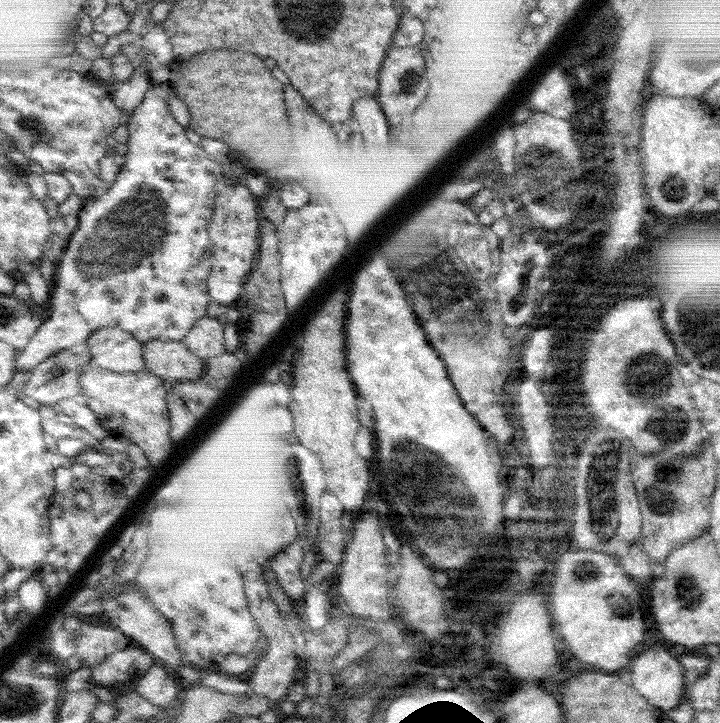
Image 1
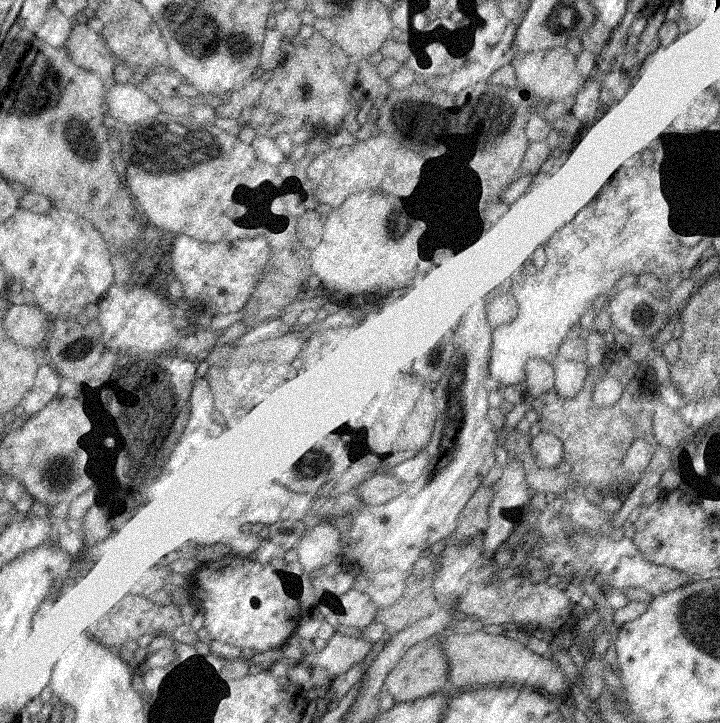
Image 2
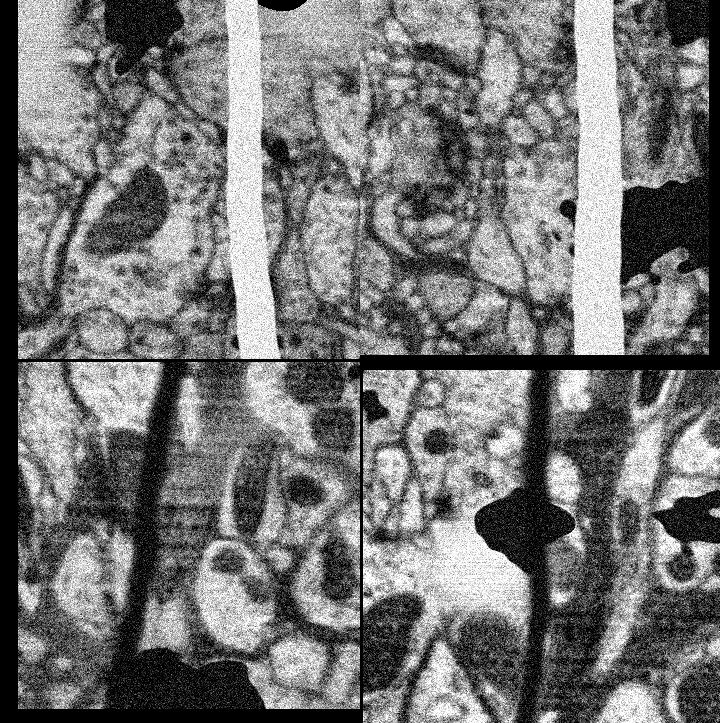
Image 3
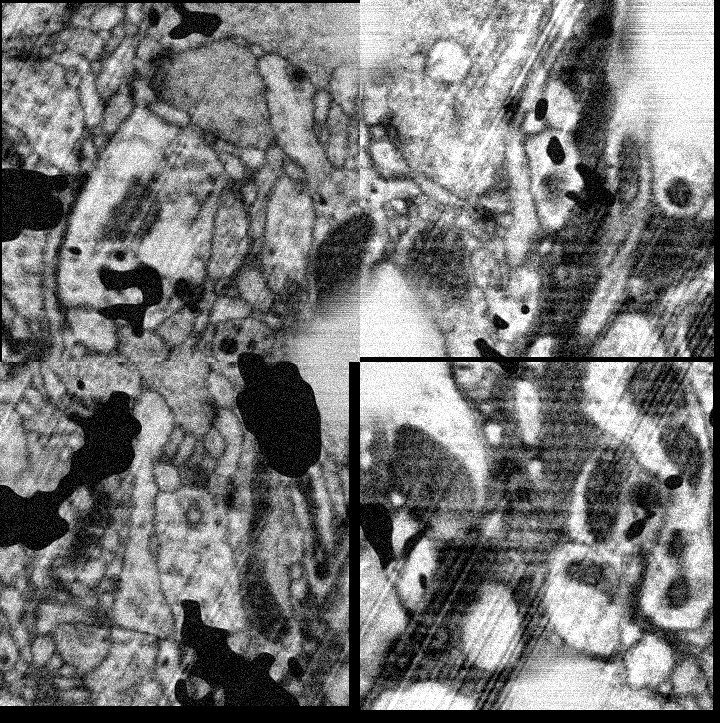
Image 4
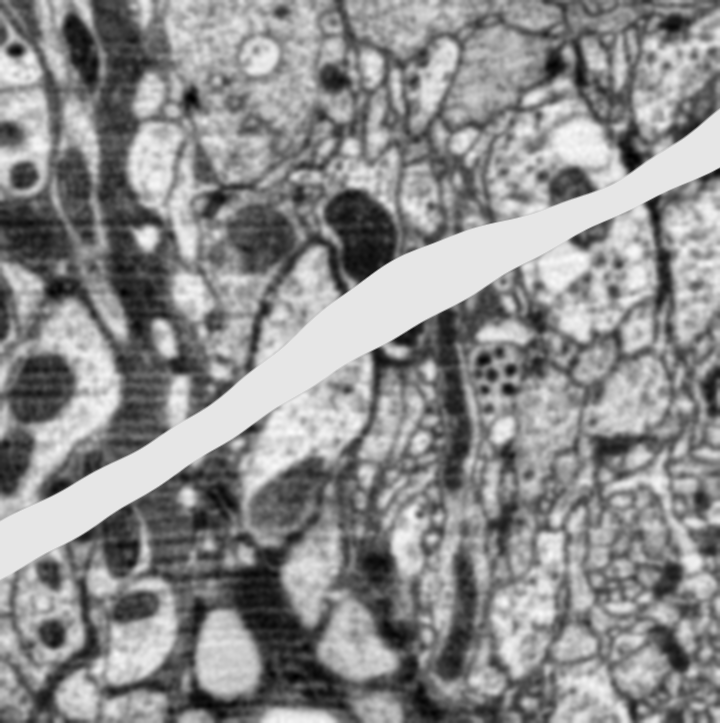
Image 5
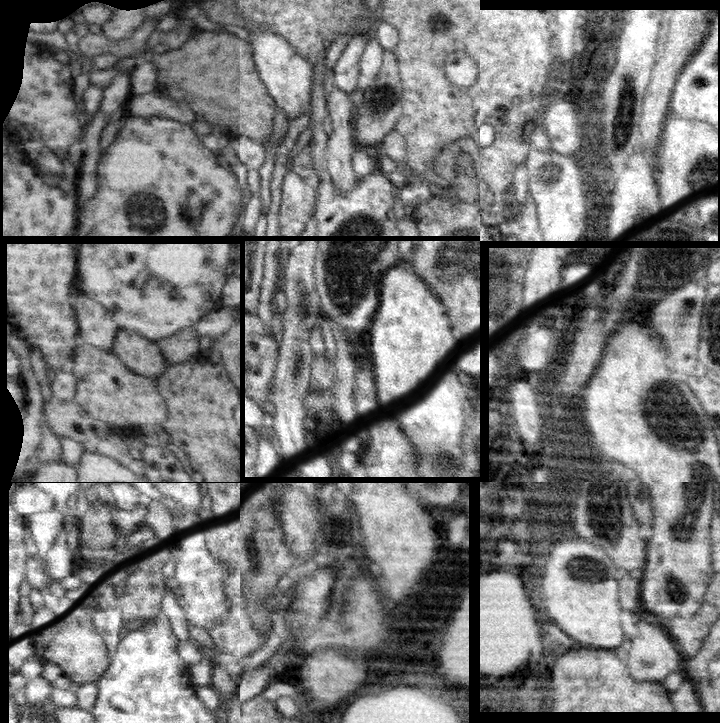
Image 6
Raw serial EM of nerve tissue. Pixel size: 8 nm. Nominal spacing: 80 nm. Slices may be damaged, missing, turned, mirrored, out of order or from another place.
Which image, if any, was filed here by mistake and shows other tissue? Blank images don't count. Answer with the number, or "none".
2

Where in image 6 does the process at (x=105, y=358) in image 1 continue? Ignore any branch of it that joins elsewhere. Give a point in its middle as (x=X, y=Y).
(x=97, y=326)

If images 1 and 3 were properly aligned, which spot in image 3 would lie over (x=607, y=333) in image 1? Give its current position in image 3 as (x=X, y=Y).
(x=610, y=713)

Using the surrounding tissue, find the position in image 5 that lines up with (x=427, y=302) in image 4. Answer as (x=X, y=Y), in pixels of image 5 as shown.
(x=273, y=286)

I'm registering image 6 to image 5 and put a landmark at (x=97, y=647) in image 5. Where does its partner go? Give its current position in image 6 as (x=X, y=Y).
(x=631, y=608)

